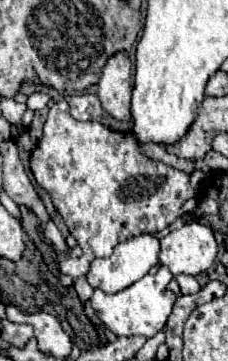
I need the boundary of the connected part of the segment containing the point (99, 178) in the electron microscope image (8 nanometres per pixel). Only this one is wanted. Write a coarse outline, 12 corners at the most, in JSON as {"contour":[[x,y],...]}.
{"contour":[[50,107],[30,157],[82,261],[182,219],[188,173]]}

